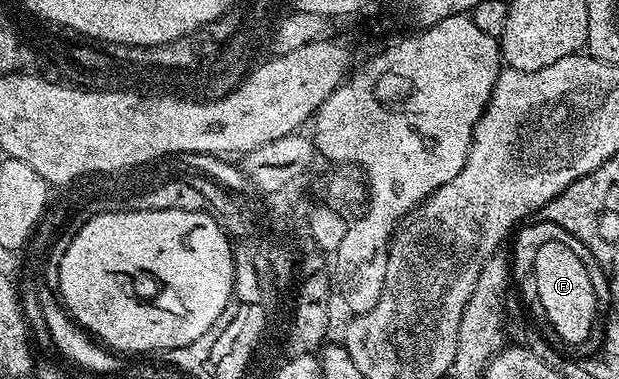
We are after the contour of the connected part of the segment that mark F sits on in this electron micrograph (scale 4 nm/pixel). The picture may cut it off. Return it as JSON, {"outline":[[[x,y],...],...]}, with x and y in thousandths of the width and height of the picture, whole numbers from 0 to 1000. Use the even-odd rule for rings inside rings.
{"outline":[[[885,636],[872,646],[863,670],[866,773],[872,773],[872,805],[879,805],[880,850],[914,905],[940,905],[960,873],[966,842],[969,770],[956,752],[950,710],[922,644]]]}

